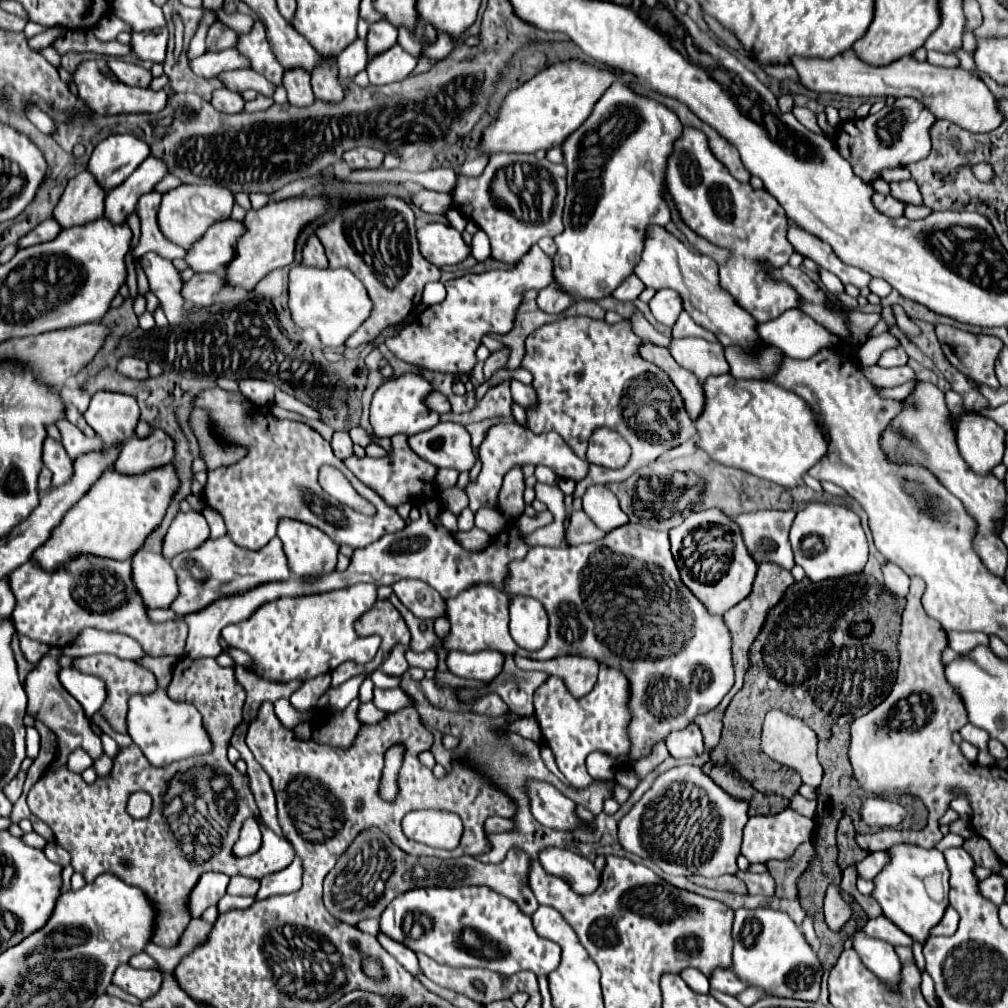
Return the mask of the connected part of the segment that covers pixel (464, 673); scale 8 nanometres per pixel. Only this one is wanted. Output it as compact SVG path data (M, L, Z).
M450 651L446 657L448 671L462 679L476 679L476 681L492 681L504 663L504 655L498 651L478 651L478 653L464 653L464 651Z

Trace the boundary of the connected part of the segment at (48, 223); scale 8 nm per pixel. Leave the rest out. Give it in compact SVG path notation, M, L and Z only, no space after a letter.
M50 217L50 219L46 219L46 221L42 221L34 231L30 231L28 235L24 235L24 237L18 241L18 245L20 245L20 247L30 247L30 245L38 245L38 243L52 241L60 231L62 231L60 223Z

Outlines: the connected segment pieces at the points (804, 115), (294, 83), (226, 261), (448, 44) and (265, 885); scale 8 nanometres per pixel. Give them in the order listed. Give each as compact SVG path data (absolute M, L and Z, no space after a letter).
M794 106L792 113L808 130L826 136L817 124L816 115L807 108Z
M286 71L284 87L288 91L288 101L294 107L308 107L314 103L314 93L310 87L310 73L306 71Z
M226 219L214 223L206 235L194 243L194 247L186 253L186 263L196 271L226 271L230 265L230 259L234 259L234 247L236 241L242 237L244 223Z
M440 33L438 40L429 48L423 48L422 55L435 60L441 60L446 57L454 49L452 40L446 33Z
M294 859L292 865L278 873L270 873L260 881L260 889L256 893L256 899L266 899L270 895L280 895L280 893L292 893L298 891L302 885L302 859Z

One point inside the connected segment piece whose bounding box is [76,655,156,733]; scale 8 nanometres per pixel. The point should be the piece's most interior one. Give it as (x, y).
(123, 678)

